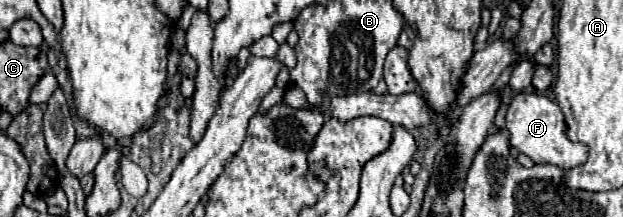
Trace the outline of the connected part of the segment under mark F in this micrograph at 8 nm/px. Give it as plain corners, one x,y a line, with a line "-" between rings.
517,93
507,109
507,129
511,133
509,143
519,153
525,153
535,163
551,163
563,169
573,169
581,163
585,163
585,157
589,155
589,147
581,143
573,143
567,137
567,125
563,111
557,103
549,101
545,95
537,93

